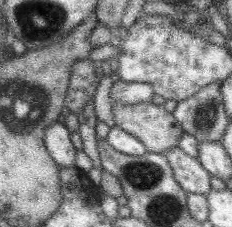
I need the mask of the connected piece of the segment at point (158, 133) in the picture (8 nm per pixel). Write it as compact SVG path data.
M119 101L119 104L113 103L112 112L116 127L137 137L150 153L165 154L178 147L184 133L172 113L152 102L125 104Z

